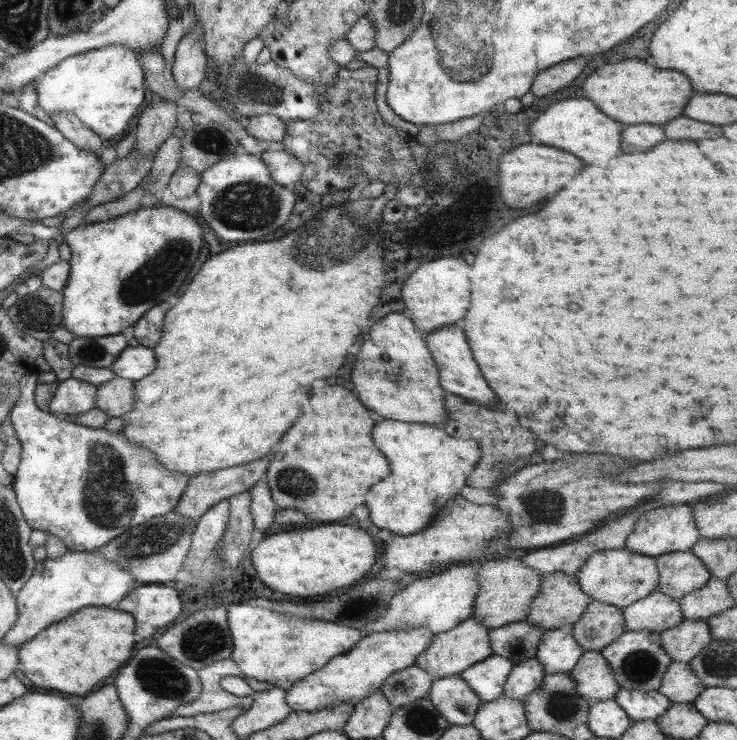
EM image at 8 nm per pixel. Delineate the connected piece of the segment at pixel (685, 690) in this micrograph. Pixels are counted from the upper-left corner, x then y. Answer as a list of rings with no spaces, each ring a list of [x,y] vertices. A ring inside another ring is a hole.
[[[672,661],[667,667],[667,670],[663,673],[663,678],[660,682],[660,688],[656,691],[659,694],[667,697],[667,700],[672,703],[692,703],[697,695],[699,695],[705,686],[699,681],[697,675],[693,673],[688,663]]]

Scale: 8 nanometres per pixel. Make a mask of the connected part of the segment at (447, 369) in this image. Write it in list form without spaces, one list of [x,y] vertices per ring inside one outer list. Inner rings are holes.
[[[455,326],[439,327],[428,334],[423,334],[423,337],[425,344],[427,344],[427,350],[429,350],[439,372],[439,386],[445,392],[451,392],[451,394],[467,398],[467,400],[475,400],[481,406],[495,402],[495,396],[489,390],[489,386],[485,384],[485,380],[481,378],[481,374],[479,374],[479,370],[471,358],[471,352],[467,348],[467,342],[463,338],[463,332],[459,328],[455,328]]]

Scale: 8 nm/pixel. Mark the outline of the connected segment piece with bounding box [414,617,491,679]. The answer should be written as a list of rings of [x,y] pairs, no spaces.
[[[469,617],[467,620],[460,622],[455,628],[433,635],[427,648],[415,658],[414,664],[437,679],[459,675],[468,666],[474,665],[476,661],[482,661],[491,655],[487,632],[488,628],[484,624],[479,625],[478,622]]]

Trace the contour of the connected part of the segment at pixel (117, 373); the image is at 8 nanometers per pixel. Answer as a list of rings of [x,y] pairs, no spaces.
[[[137,345],[125,347],[110,366],[115,377],[129,381],[141,380],[155,366],[150,348]]]

